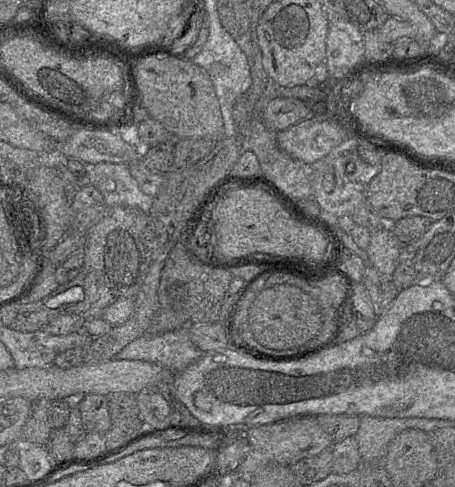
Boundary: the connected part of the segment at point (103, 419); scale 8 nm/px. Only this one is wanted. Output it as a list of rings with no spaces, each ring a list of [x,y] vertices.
[[[86,394],[78,409],[87,432],[105,433],[111,428],[112,422],[105,395]]]

